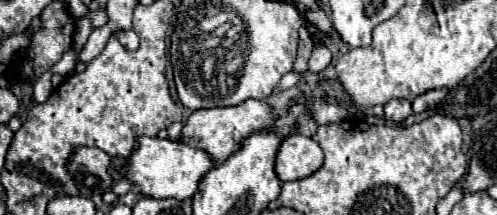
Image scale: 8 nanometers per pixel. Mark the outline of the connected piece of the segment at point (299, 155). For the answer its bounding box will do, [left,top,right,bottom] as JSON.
[276,134,324,182]

